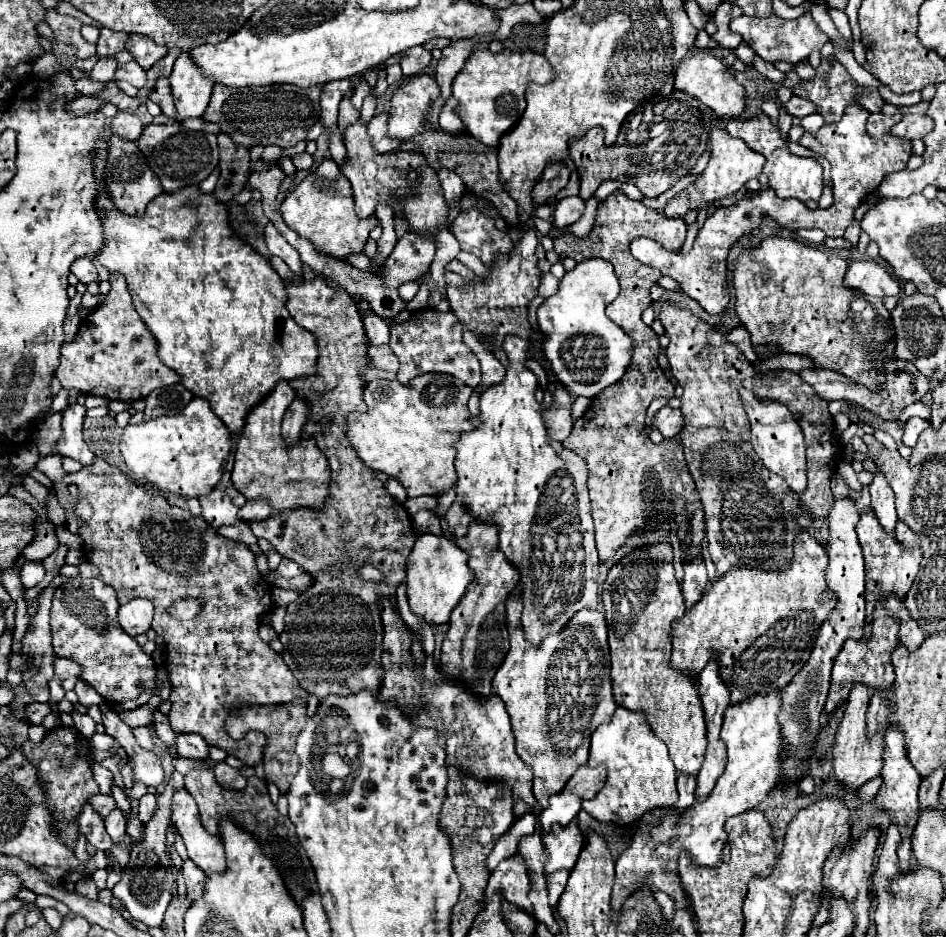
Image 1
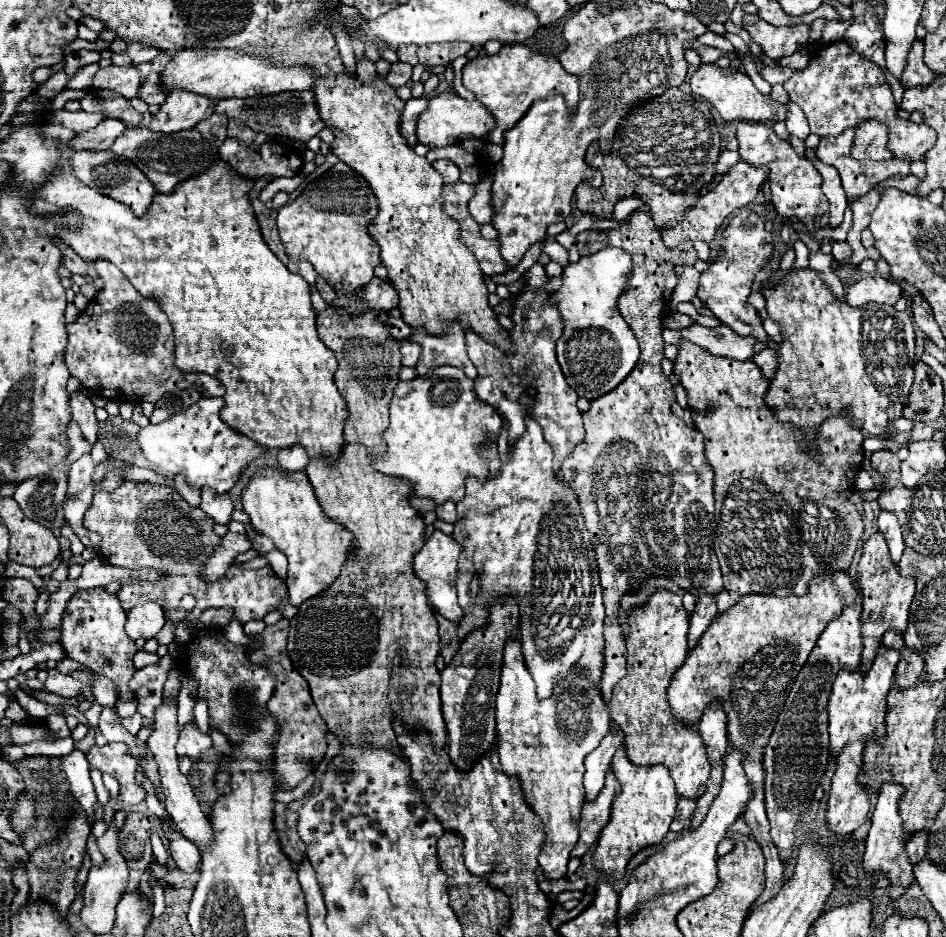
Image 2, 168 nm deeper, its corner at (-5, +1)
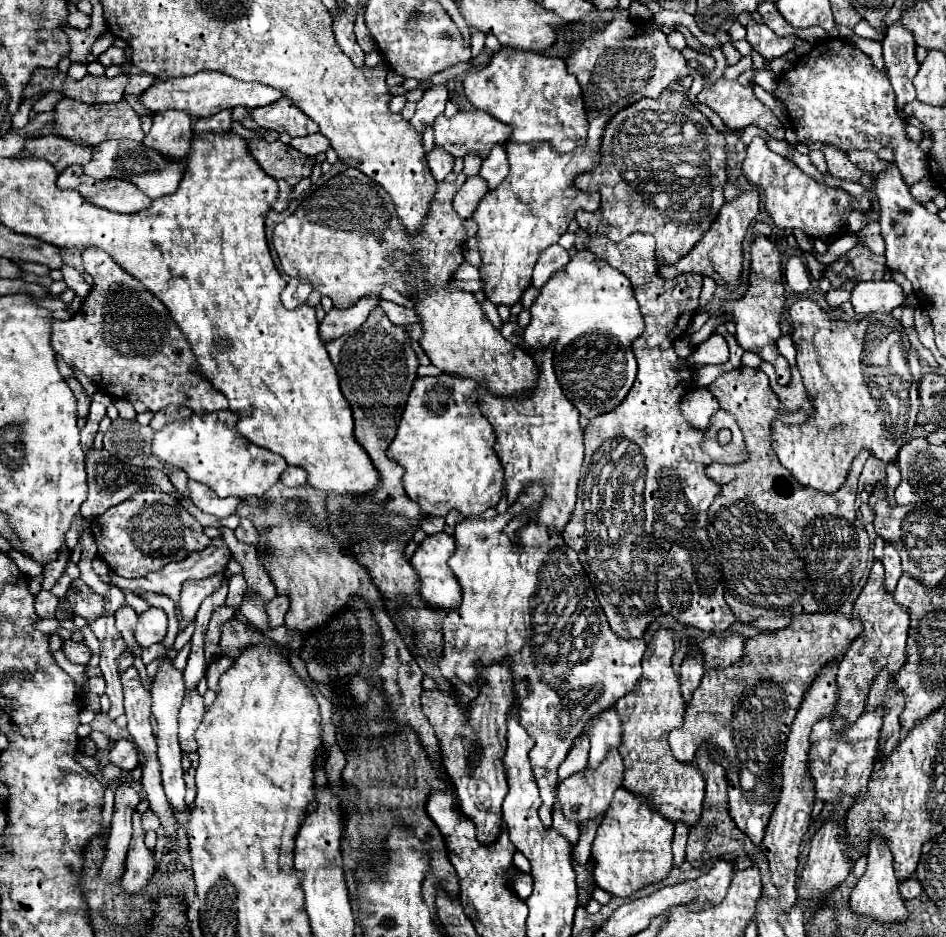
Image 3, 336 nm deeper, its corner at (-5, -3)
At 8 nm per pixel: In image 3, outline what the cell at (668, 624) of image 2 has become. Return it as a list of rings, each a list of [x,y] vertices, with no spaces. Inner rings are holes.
[[[659,628],[643,654],[643,676],[639,678],[633,692],[615,702],[615,710],[623,728],[619,754],[623,756],[625,764],[623,784],[627,790],[653,800],[669,820],[683,820],[685,824],[693,826],[703,808],[703,772],[695,762],[679,762],[667,744],[667,734],[675,728],[675,724],[681,724],[685,710],[685,702],[679,690],[679,676],[675,674],[671,662],[675,648],[675,630]]]

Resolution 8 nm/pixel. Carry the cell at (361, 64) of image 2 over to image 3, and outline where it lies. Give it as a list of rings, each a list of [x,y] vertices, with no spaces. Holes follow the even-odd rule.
[[[339,4],[339,10],[341,10],[341,18],[333,22],[333,32],[335,32],[335,38],[341,46],[341,50],[357,64],[357,66],[363,66],[365,62],[365,52],[361,50],[361,46],[357,44],[355,40],[355,32],[353,32],[353,22],[355,22],[355,10],[347,4]]]

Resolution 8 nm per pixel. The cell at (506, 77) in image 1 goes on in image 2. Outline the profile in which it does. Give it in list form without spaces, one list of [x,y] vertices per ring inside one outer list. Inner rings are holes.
[[[505,44],[495,56],[479,56],[465,64],[463,86],[475,94],[475,98],[489,108],[497,120],[497,128],[489,134],[487,142],[503,144],[503,132],[513,128],[531,104],[539,98],[561,94],[567,110],[573,114],[579,102],[579,82],[575,74],[567,74],[555,56],[539,54],[529,50],[525,44]]]

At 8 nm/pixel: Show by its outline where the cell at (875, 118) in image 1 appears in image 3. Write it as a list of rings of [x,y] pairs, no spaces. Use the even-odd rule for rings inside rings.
[[[853,150],[853,152],[849,152],[847,154],[849,156],[849,160],[857,166],[857,168],[861,168],[863,172],[869,172],[869,174],[879,174],[881,170],[885,170],[889,164],[885,162],[885,160],[881,160],[875,152],[871,152],[871,150]]]

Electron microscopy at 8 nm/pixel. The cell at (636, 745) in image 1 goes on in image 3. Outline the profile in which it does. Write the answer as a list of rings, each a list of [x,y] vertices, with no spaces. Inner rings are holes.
[[[619,786],[611,802],[611,812],[607,812],[605,820],[597,828],[591,848],[593,878],[597,886],[605,892],[625,898],[645,884],[663,880],[673,866],[671,840],[673,822],[667,820],[655,808],[655,804],[647,804],[647,800],[629,792],[625,786]]]

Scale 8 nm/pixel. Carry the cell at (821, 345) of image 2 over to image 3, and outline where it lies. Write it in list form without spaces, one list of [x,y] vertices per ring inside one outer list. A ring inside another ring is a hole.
[[[797,298],[793,300],[793,304],[789,306],[789,320],[791,320],[791,338],[795,342],[795,348],[797,348],[797,368],[803,376],[803,382],[805,382],[805,388],[809,392],[809,398],[811,398],[811,404],[813,404],[813,410],[807,412],[803,408],[795,410],[795,412],[787,412],[785,408],[779,410],[779,416],[773,420],[773,426],[771,426],[771,434],[773,434],[773,450],[779,458],[779,462],[803,484],[803,486],[811,486],[811,488],[817,488],[817,490],[823,490],[823,492],[835,492],[835,488],[839,488],[849,472],[849,466],[853,462],[853,458],[857,456],[859,450],[867,448],[871,450],[873,456],[881,458],[883,462],[895,462],[897,460],[897,452],[903,444],[907,444],[911,440],[911,432],[913,432],[913,426],[915,426],[915,418],[917,418],[917,412],[919,412],[919,378],[921,378],[921,364],[919,364],[919,358],[909,342],[909,336],[905,332],[905,328],[901,326],[901,322],[897,318],[893,318],[891,314],[869,314],[865,318],[861,318],[859,322],[853,322],[853,320],[841,320],[841,318],[831,318],[831,312],[823,310],[819,306],[817,300],[813,298]],[[893,332],[893,368],[879,368],[879,364],[885,364],[883,356],[875,356],[875,350],[887,340],[887,336]]]

